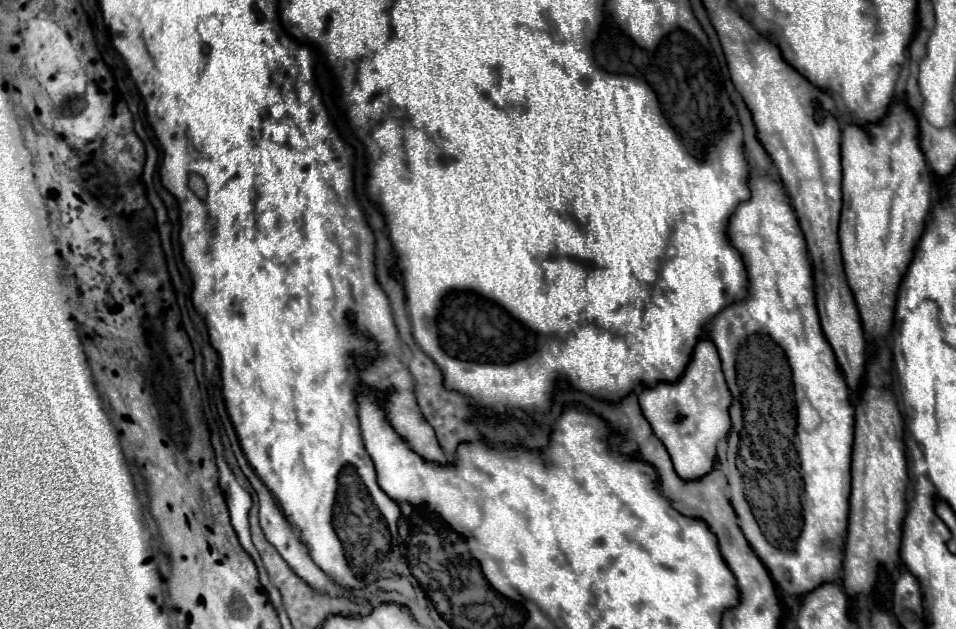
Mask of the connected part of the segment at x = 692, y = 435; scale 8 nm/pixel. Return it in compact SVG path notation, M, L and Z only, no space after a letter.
M700 340L678 382L660 382L654 388L644 388L638 400L656 438L666 446L676 474L682 480L698 480L698 476L706 476L706 472L714 468L718 442L726 440L730 434L728 408L732 404L714 344L710 340Z

